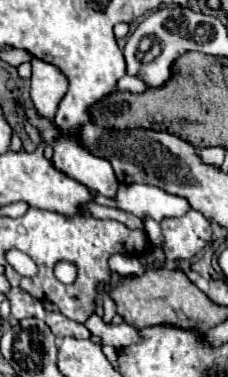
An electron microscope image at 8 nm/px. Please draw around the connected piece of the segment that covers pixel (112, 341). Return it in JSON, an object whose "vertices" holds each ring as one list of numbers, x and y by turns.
{"vertices":[[91,315,91,319,85,323,85,327,97,335,101,339,103,345,111,345,115,349,123,349,131,343,139,343,141,341,141,335,139,335,139,329,129,325,129,323,123,323,123,325,105,325,97,315]]}

